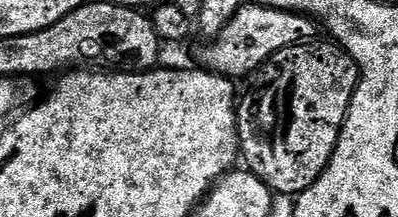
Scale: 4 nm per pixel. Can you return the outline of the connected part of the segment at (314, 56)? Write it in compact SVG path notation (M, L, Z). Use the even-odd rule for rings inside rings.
M321 41L280 50L260 71L261 83L258 84L257 91L250 98L242 97L237 107L240 157L247 169L262 178L277 196L302 194L329 167L345 118L349 115L353 93L361 78L361 67L346 50L328 41Z

